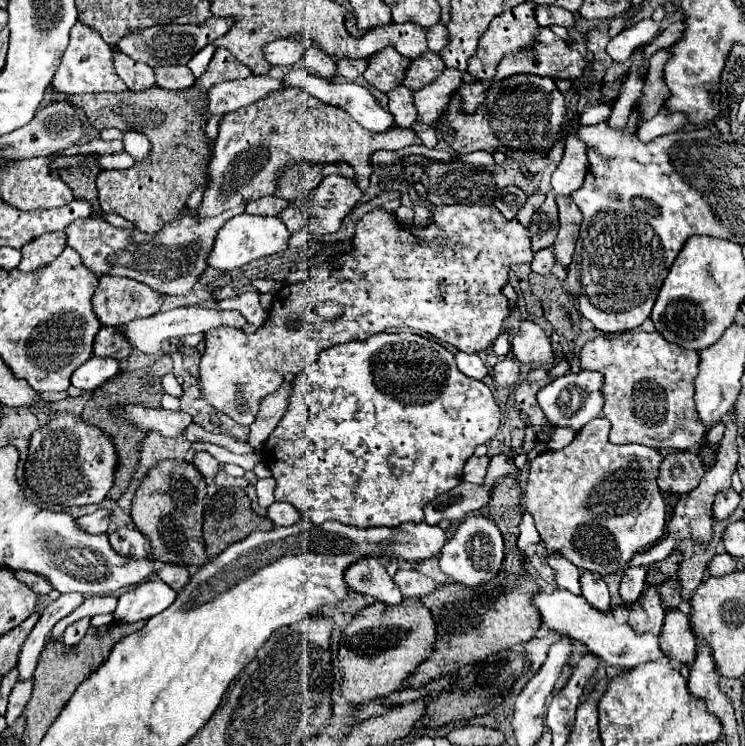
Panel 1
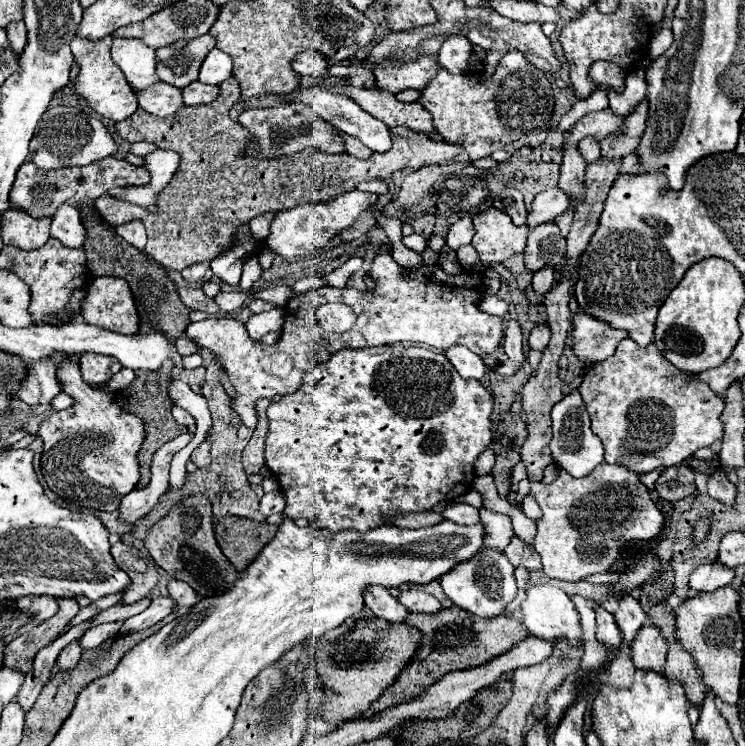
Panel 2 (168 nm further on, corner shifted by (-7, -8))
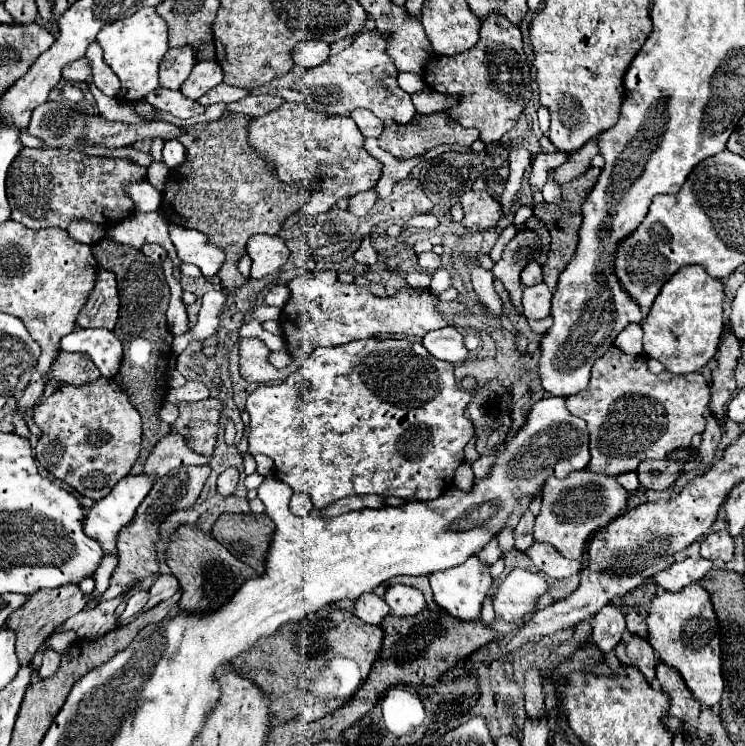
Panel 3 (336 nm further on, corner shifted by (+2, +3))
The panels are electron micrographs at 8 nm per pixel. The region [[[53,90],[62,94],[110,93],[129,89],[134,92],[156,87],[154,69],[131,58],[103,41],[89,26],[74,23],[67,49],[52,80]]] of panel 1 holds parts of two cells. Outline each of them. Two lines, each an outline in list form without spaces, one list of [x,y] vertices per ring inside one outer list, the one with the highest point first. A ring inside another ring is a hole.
[[[79,21],[74,23],[67,49],[52,80],[53,90],[62,94],[110,93],[126,90],[125,82],[113,68],[112,49],[113,47],[105,43],[100,34],[89,29],[89,26],[84,26]]]
[[[116,48],[112,49],[113,68],[119,78],[125,82],[126,89],[134,92],[156,87],[154,69],[131,58]]]

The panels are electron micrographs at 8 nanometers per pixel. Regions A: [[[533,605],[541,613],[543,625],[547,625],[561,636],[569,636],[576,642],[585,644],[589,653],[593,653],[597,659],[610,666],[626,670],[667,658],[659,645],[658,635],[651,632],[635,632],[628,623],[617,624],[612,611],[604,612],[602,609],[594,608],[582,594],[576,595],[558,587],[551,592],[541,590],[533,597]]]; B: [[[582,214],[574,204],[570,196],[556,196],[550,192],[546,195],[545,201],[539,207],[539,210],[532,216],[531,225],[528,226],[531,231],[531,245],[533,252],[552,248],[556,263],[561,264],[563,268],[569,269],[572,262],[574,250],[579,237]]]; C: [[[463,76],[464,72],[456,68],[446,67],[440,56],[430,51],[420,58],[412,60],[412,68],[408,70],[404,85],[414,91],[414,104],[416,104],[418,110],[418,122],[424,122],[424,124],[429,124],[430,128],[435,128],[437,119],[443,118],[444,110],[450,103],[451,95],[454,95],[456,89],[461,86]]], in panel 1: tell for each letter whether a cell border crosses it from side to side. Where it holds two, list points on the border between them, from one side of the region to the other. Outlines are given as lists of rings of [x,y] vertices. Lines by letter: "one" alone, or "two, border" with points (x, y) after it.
A: one
B: two, border (556, 196), (554, 199), (557, 205), (559, 225), (552, 247)
C: two, border (446, 67), (437, 77), (414, 91)

